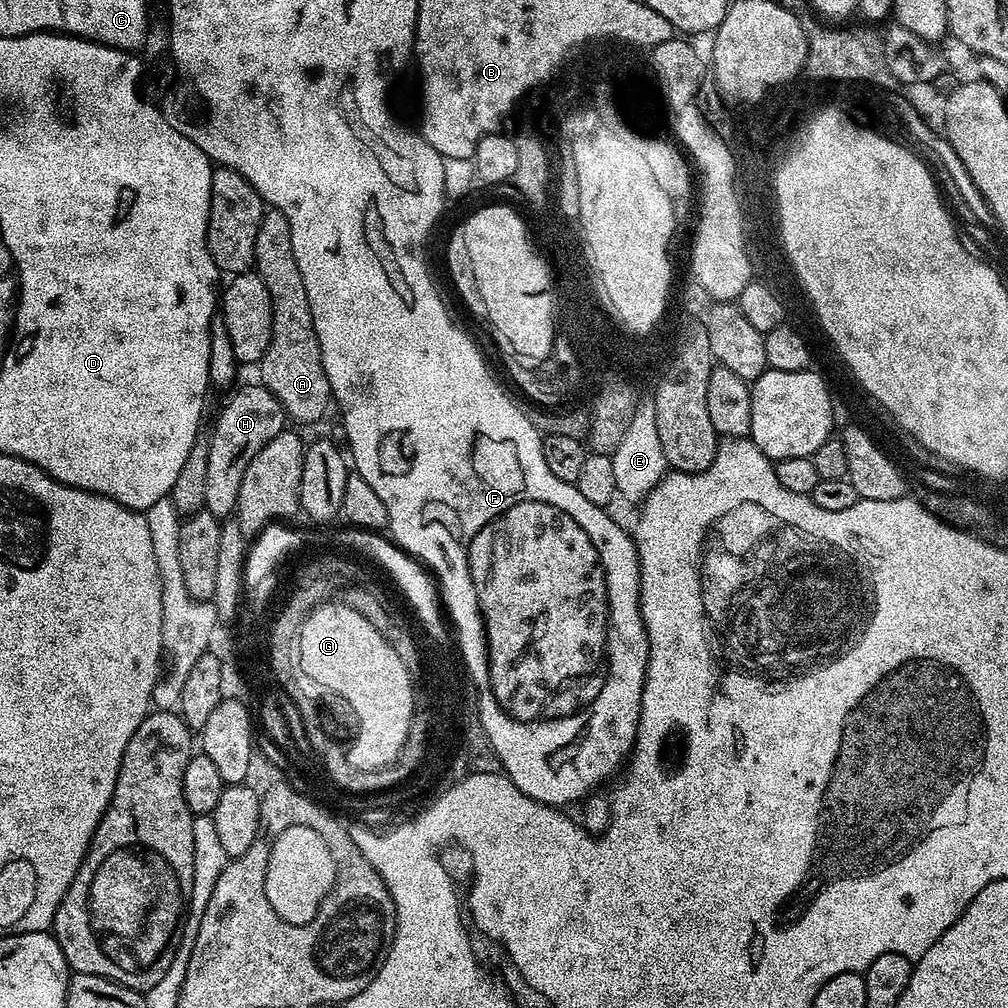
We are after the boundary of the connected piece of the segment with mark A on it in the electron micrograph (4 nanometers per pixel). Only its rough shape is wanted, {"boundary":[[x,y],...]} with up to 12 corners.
{"boundary":[[269,207],[254,271],[270,290],[259,383],[289,421],[333,403],[290,222]]}

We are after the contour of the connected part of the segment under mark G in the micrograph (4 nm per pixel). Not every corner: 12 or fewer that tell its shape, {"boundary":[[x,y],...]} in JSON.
{"boundary":[[358,610],[299,628],[304,668],[358,714],[349,761],[378,770],[414,728],[412,679]]}

